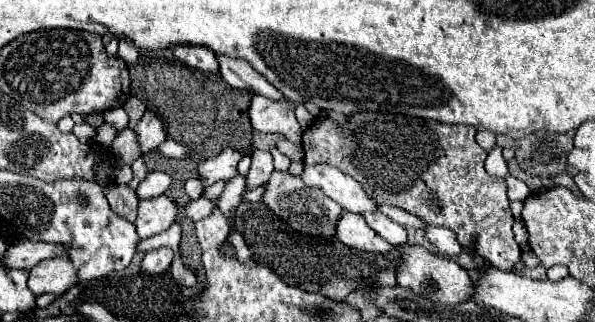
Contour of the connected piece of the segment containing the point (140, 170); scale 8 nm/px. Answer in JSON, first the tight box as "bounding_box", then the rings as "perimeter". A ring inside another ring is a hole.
{"bounding_box":[128,157,148,191],"perimeter":[[[142,157],[132,163],[132,171],[134,171],[134,177],[132,177],[132,181],[128,183],[128,187],[130,187],[132,191],[136,191],[138,185],[140,185],[140,181],[144,181],[144,177],[148,175],[148,167],[146,167],[146,163],[144,163]]]}

